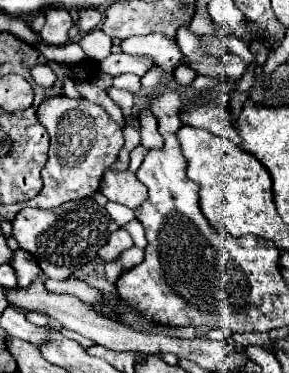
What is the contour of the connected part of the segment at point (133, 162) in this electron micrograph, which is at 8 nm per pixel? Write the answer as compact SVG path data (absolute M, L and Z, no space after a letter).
M138 145L131 153L130 153L130 164L129 170L133 173L136 173L137 169L142 164L145 155L147 154L147 149L142 146Z

